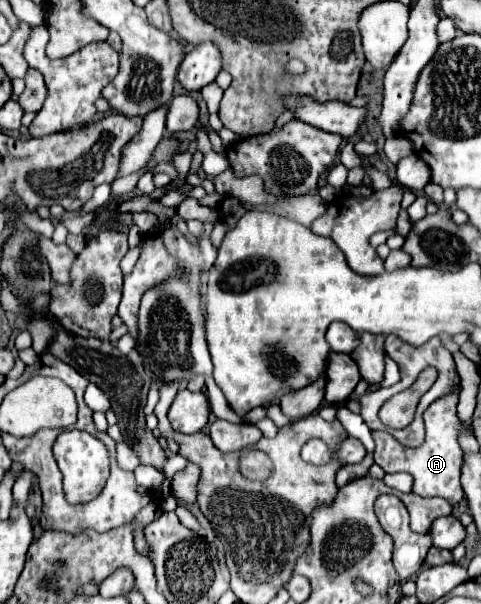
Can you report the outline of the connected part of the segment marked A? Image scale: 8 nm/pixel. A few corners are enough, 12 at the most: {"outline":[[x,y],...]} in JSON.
{"outline":[[458,394],[426,408],[418,448],[374,432],[376,464],[414,478],[414,494],[462,498]]}

